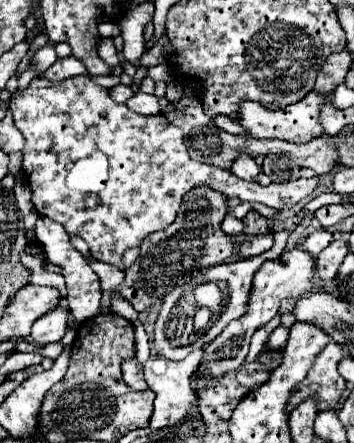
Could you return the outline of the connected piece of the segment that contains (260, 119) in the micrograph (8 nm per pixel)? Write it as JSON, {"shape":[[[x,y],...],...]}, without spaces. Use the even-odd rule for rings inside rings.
{"shape":[[[312,91],[302,101],[292,103],[278,111],[264,109],[260,103],[254,103],[254,101],[244,101],[240,105],[240,125],[252,137],[258,137],[258,139],[282,139],[282,141],[290,141],[290,143],[308,143],[308,141],[324,135],[324,127],[320,125],[320,109],[326,103],[332,103],[330,97],[332,97],[332,91],[330,93]]]}

